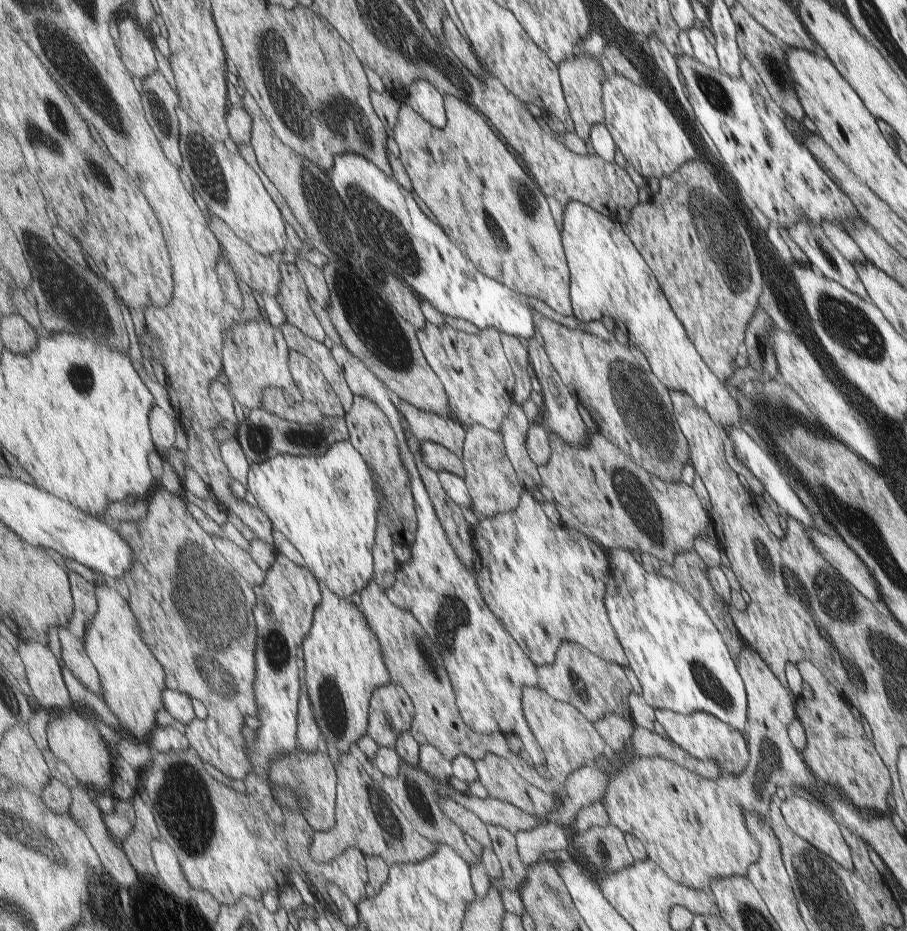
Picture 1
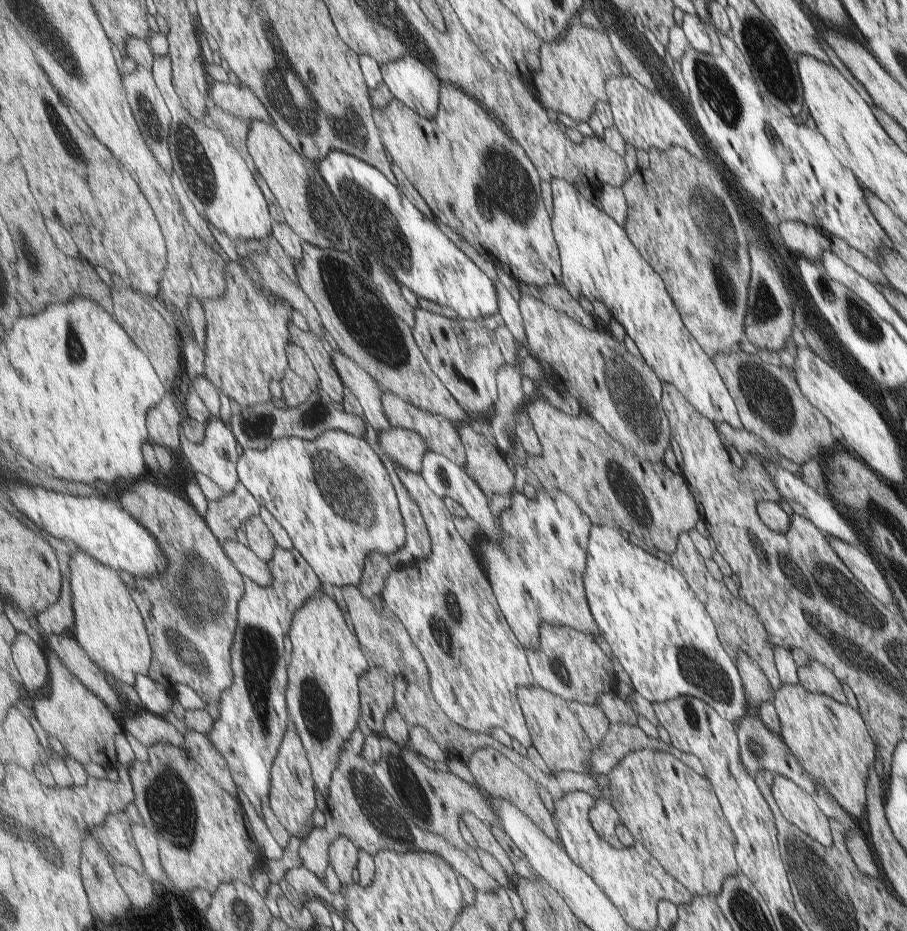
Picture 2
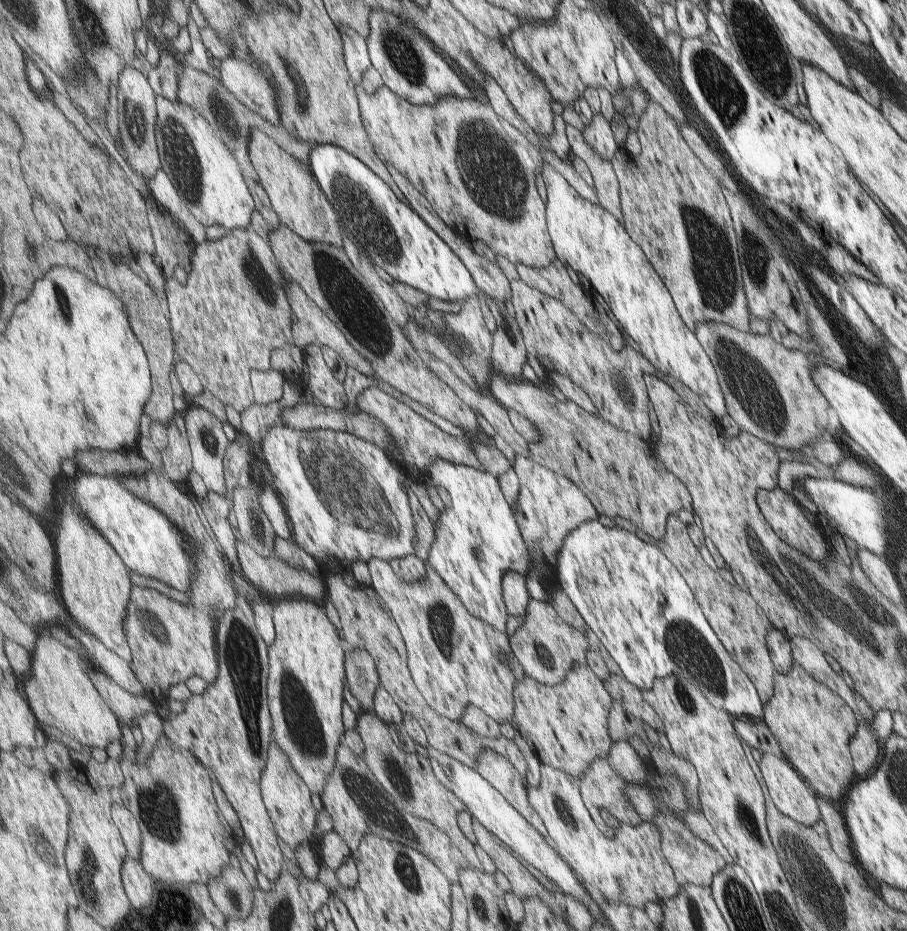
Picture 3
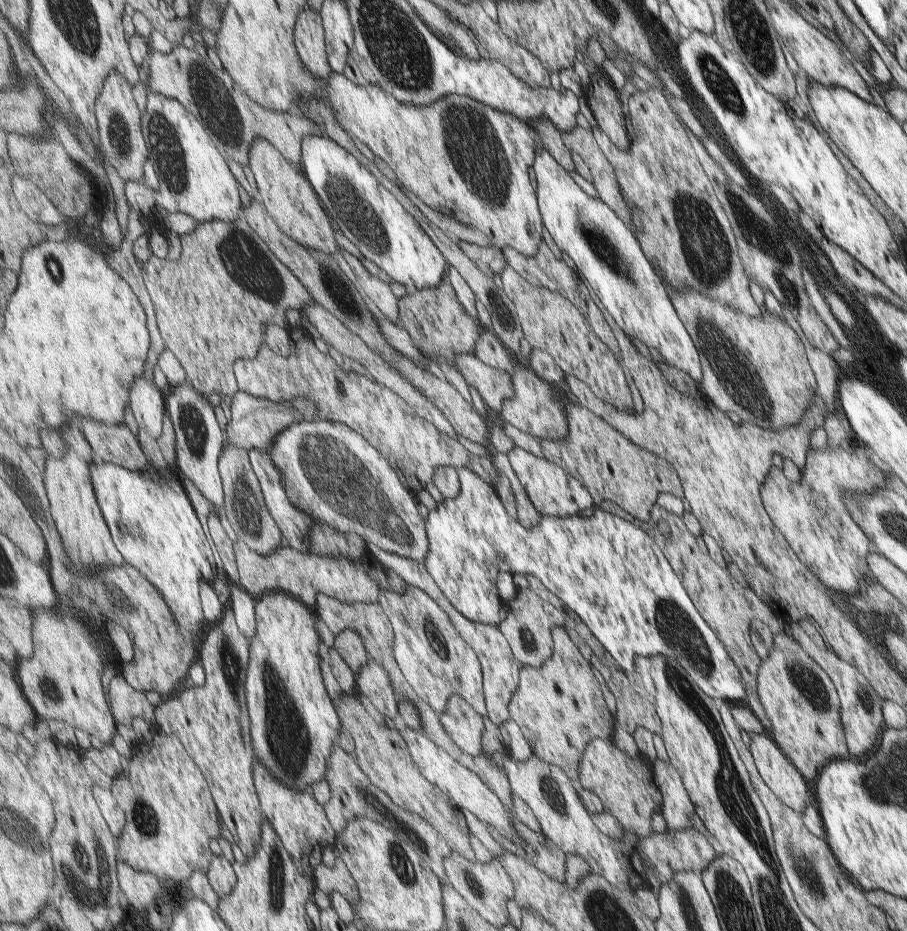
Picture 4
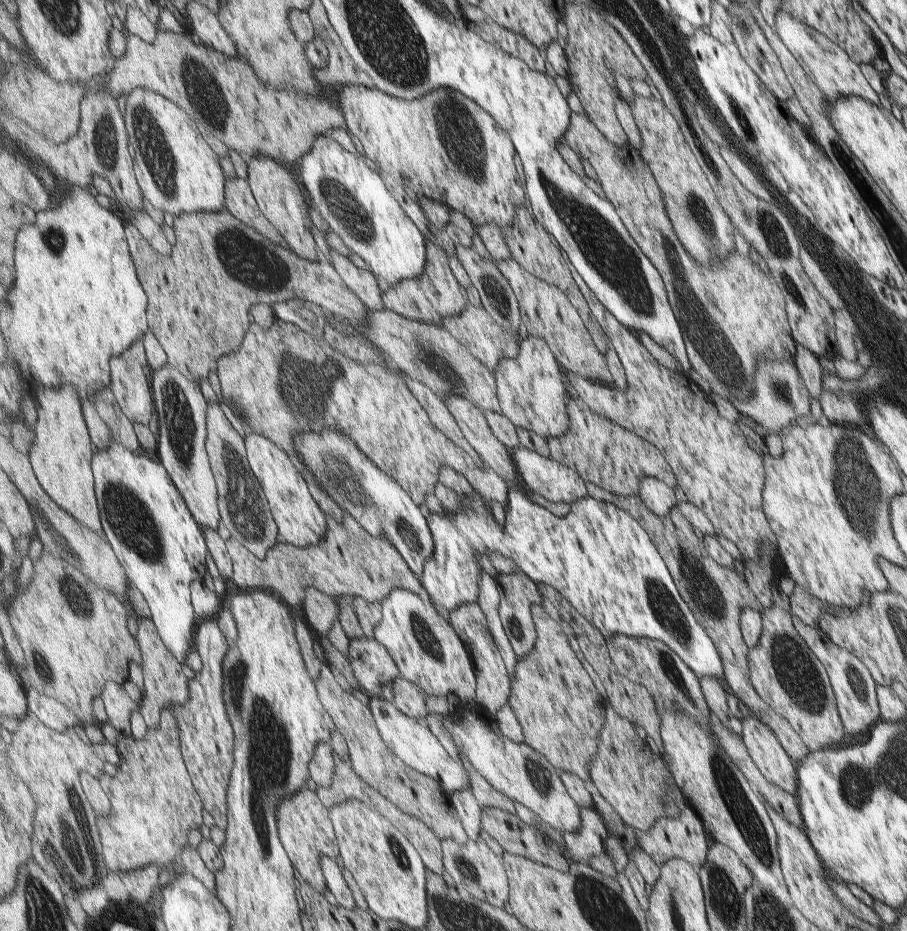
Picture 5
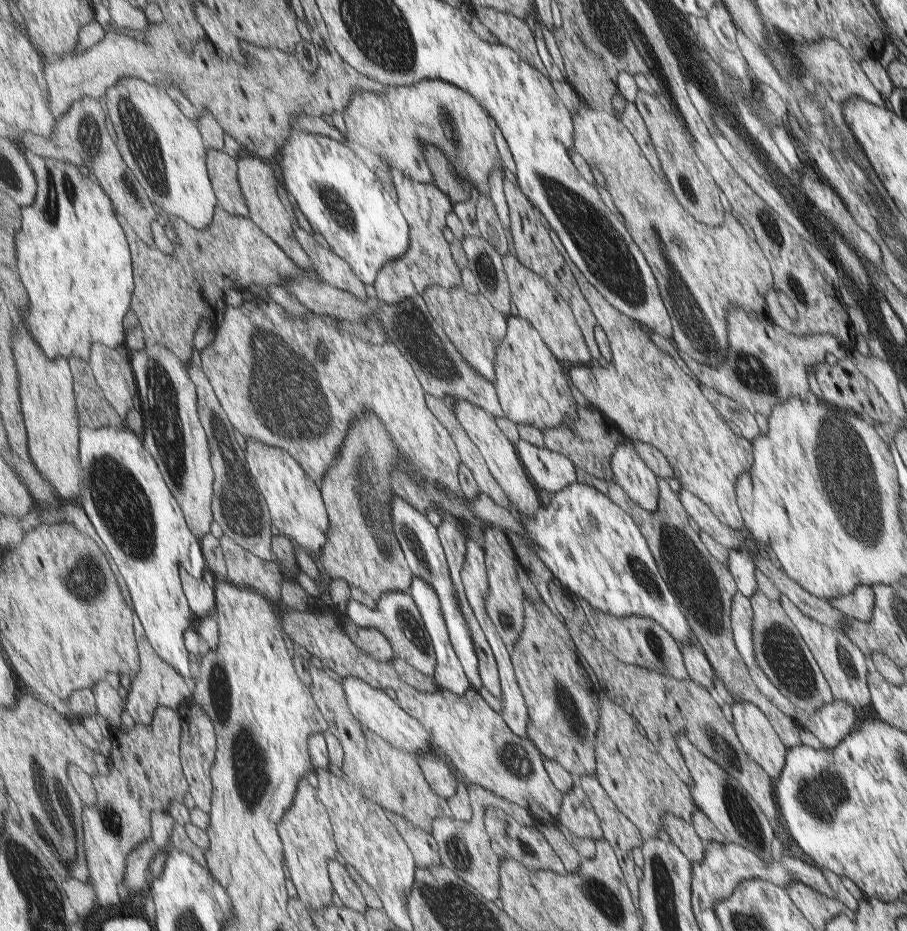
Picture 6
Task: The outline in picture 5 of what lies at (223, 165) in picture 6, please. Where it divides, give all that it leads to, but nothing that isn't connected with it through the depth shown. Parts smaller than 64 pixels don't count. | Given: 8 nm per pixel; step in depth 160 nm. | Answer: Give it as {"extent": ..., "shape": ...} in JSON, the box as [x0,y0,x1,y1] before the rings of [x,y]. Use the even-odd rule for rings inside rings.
{"extent":[226,177,293,252],"shape":[[[236,177],[226,180],[226,206],[242,223],[257,229],[263,237],[268,238],[275,245],[285,247],[293,252],[287,239],[272,225],[264,215],[256,196],[252,191],[248,179]]]}

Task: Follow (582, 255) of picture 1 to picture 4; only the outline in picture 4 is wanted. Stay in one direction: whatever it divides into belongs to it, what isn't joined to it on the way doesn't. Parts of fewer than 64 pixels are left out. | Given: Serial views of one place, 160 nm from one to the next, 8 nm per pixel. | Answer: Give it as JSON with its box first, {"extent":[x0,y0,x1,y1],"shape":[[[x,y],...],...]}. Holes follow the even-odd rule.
{"extent":[535,150,703,385],"shape":[[[539,150],[539,154],[536,155],[535,170],[537,181],[539,181],[540,210],[543,211],[543,218],[550,236],[560,250],[563,250],[565,254],[569,252],[569,256],[577,264],[579,272],[591,284],[592,290],[601,300],[601,304],[613,318],[615,324],[621,328],[627,338],[637,338],[649,350],[658,350],[659,356],[666,364],[682,370],[698,385],[703,378],[700,352],[690,334],[681,324],[673,305],[665,294],[661,278],[646,258],[641,244],[634,237],[628,224],[623,222],[599,197],[592,198],[587,192],[583,192],[581,186],[571,178],[569,171],[561,166],[549,150]]]}

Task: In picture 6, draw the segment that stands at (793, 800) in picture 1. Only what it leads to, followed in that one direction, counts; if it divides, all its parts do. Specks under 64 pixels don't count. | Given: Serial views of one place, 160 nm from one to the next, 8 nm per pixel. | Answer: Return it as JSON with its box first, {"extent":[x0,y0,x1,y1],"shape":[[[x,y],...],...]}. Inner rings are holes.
{"extent":[730,700,786,780],"shape":[[[743,700],[734,701],[730,707],[733,728],[743,751],[772,780],[779,778],[786,749],[767,718],[752,703]]]}

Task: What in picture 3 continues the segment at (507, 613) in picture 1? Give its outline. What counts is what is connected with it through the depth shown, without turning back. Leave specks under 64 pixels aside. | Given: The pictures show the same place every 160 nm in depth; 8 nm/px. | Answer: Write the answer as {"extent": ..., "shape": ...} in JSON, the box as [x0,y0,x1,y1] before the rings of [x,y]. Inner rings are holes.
{"extent":[502,456,599,620],"shape":[[[515,456],[513,468],[521,484],[514,514],[533,557],[531,567],[544,579],[546,591],[551,592],[554,586],[559,586],[557,560],[565,539],[583,523],[599,518],[599,514],[592,500],[571,479],[541,466],[530,457]],[[507,572],[502,580],[502,595],[508,614],[524,617],[525,620],[532,599],[527,590],[527,574]]]}

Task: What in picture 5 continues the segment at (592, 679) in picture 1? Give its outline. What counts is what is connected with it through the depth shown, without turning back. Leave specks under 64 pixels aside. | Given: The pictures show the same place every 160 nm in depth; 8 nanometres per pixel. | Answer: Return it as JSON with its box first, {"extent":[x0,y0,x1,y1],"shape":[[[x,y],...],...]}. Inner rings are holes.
{"extent":[495,574,543,659],"shape":[[[495,574],[502,593],[500,617],[509,640],[519,659],[525,658],[534,648],[538,632],[533,616],[533,605],[541,605],[543,595],[538,583],[525,574]]]}

